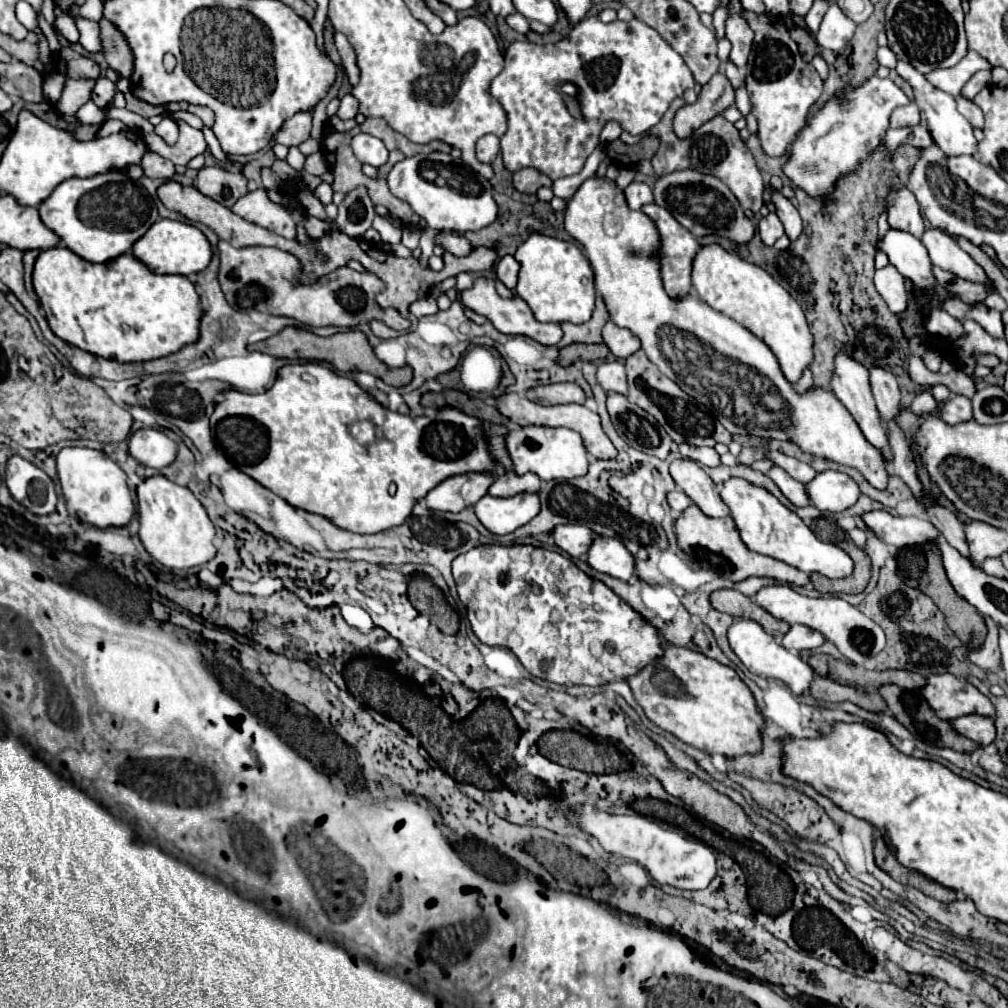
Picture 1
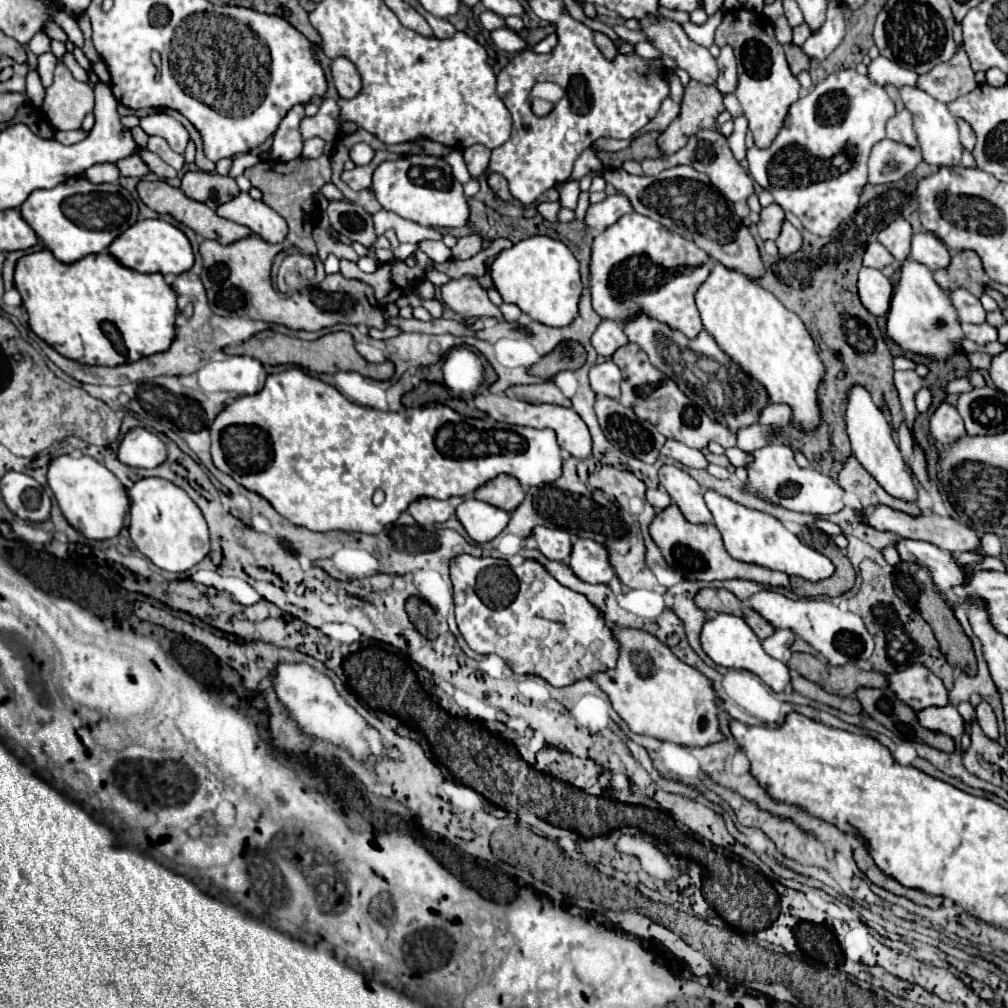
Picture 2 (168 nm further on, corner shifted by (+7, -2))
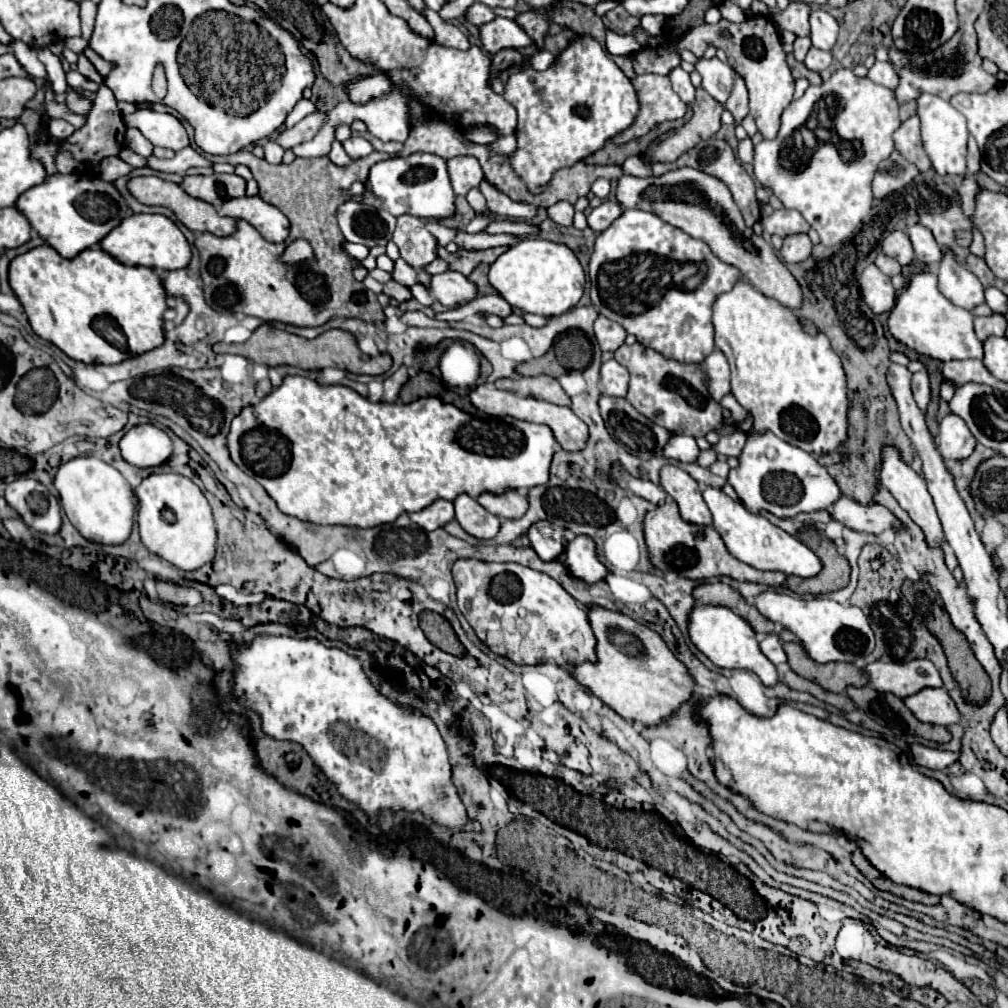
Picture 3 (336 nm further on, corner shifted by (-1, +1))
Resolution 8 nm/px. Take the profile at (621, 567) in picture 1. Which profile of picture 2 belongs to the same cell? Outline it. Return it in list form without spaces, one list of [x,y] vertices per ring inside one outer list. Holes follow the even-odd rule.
[[[575,539],[573,547],[571,547],[571,561],[569,561],[571,571],[585,583],[609,583],[615,575],[613,569],[609,567],[609,559],[607,559],[607,551],[605,547],[601,547],[601,543],[593,541],[593,539]]]

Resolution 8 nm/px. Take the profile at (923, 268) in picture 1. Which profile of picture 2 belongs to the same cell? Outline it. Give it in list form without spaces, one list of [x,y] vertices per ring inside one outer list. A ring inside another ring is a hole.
[[[909,259],[901,265],[901,277],[891,299],[891,307],[887,315],[887,335],[901,349],[911,351],[915,355],[931,357],[937,361],[947,361],[959,351],[969,359],[971,367],[975,369],[987,369],[991,363],[991,355],[963,351],[961,347],[963,333],[959,331],[959,317],[953,305],[949,303],[949,297],[935,283],[933,273],[927,267],[921,267],[921,263],[913,263]]]

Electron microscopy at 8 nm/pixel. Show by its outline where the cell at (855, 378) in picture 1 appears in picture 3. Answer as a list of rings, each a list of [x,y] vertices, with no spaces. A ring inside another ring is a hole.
[[[883,446],[881,462],[879,462],[879,480],[893,494],[893,498],[901,504],[901,508],[907,510],[909,516],[923,528],[929,546],[941,546],[943,544],[943,530],[941,530],[941,522],[937,518],[933,500],[927,492],[925,480],[909,464],[905,464],[905,460],[901,456],[901,450],[897,446]]]

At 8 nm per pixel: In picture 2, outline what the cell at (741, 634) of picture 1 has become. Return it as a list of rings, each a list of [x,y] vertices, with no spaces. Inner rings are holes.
[[[717,613],[713,619],[707,619],[701,629],[701,647],[703,651],[713,659],[715,665],[729,667],[729,669],[745,669],[755,673],[765,685],[769,685],[773,691],[783,691],[785,685],[789,685],[789,669],[783,661],[773,659],[767,655],[761,647],[761,641],[757,635],[753,635],[751,627],[745,623],[745,619],[729,615],[729,613]]]

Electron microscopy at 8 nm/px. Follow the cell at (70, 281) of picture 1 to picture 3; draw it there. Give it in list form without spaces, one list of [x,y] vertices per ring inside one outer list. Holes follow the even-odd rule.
[[[49,244],[37,246],[11,262],[9,284],[25,308],[31,328],[73,360],[85,364],[119,364],[165,342],[163,314],[167,310],[167,292],[161,278],[151,268],[117,262],[99,246],[87,248],[71,260],[59,256],[59,252]]]

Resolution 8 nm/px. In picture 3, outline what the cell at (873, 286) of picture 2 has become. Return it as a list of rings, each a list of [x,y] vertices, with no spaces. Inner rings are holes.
[[[875,264],[865,268],[859,284],[863,300],[875,314],[889,312],[895,306],[895,288],[891,284],[891,278],[883,274]]]

